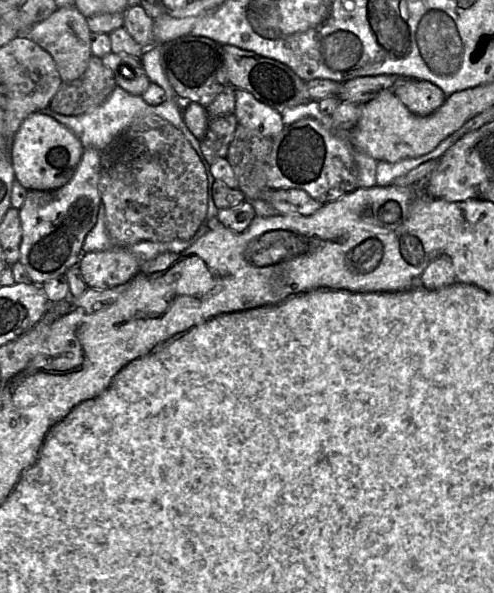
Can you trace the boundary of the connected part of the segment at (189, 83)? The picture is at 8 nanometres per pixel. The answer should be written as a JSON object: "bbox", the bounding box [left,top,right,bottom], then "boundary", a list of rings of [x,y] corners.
{"bbox":[160,35,229,107],"boundary":[[[183,35],[160,43],[161,63],[180,100],[207,107],[227,86],[229,79],[222,45],[203,36]]]}

